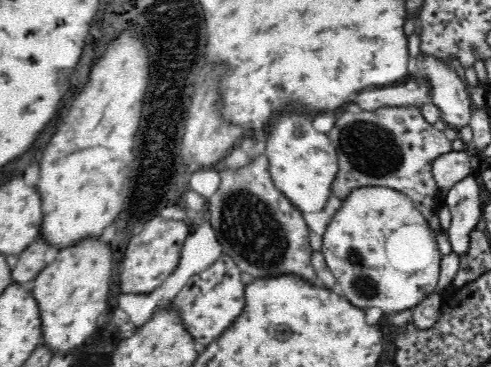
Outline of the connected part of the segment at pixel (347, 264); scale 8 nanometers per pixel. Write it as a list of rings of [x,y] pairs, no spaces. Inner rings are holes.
[[[382,186],[356,188],[350,192],[350,196],[346,196],[334,220],[330,220],[325,230],[321,252],[330,271],[334,272],[337,288],[340,288],[337,291],[341,296],[360,308],[382,308],[390,316],[400,310],[416,307],[436,291],[443,258],[435,232],[414,201],[403,192]]]

